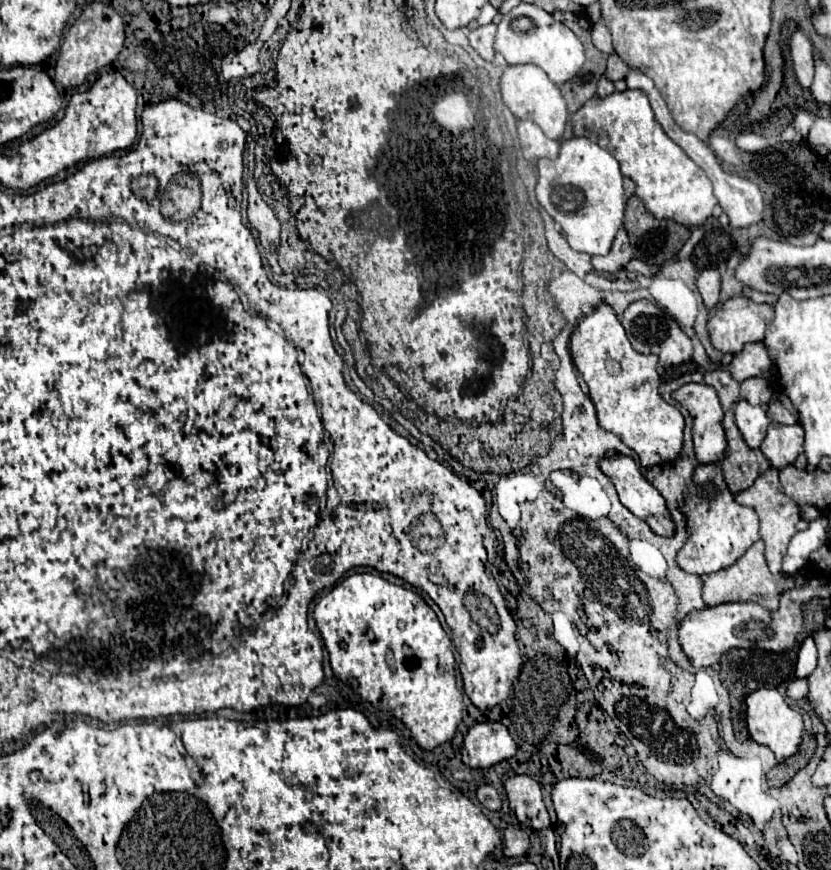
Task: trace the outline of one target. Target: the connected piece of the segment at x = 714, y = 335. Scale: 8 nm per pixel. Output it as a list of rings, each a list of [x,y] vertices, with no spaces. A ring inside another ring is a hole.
[[[733,296],[707,322],[711,344],[723,354],[737,354],[747,342],[763,340],[765,318],[771,320],[771,316],[773,306],[757,304],[745,296]]]

